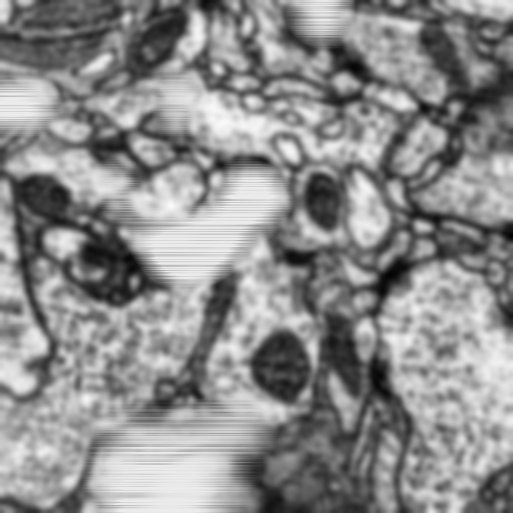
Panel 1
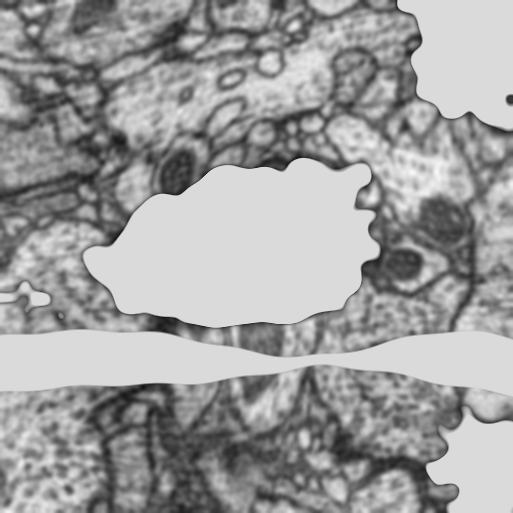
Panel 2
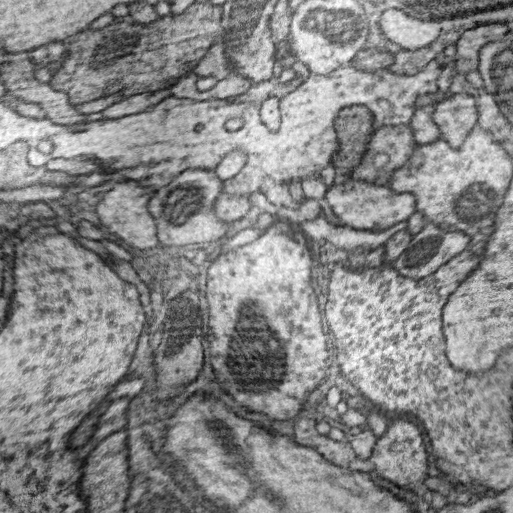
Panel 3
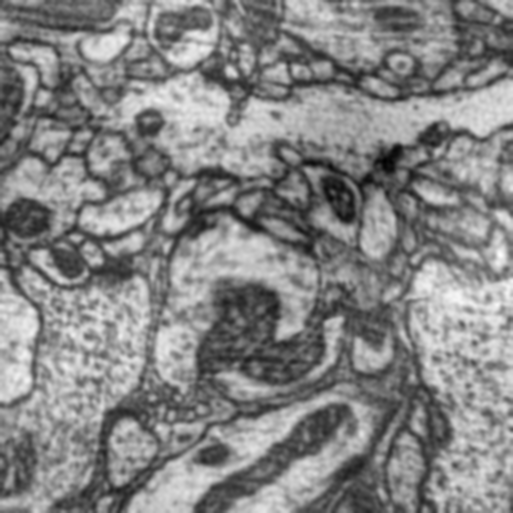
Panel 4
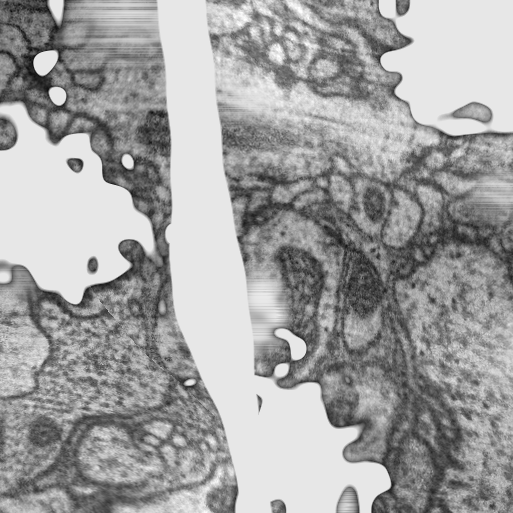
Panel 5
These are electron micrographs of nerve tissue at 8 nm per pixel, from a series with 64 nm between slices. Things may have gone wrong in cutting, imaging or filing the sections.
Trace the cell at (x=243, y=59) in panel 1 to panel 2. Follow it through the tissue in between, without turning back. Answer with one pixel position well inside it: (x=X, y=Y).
(x=291, y=6)

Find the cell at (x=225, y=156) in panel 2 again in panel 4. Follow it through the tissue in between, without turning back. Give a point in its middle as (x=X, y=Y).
(x=295, y=190)

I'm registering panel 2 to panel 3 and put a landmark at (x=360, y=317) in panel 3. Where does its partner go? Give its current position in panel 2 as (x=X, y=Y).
(x=338, y=327)

